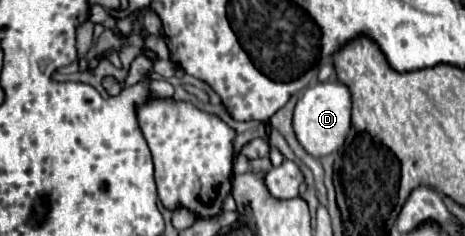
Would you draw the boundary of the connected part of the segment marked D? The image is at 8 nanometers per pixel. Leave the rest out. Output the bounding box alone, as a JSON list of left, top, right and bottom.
[294,82,350,158]

